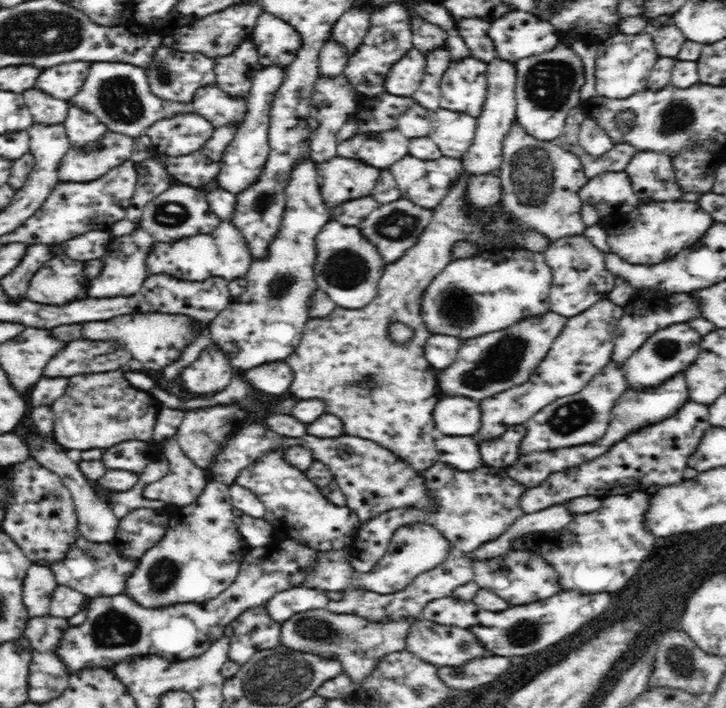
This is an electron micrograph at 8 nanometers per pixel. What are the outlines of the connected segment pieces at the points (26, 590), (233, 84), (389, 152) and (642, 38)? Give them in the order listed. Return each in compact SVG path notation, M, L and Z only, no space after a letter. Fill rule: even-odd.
M32 563L27 570L22 591L22 600L29 617L49 615L50 600L59 584L52 569Z
M252 39L242 41L230 55L214 59L215 82L232 97L248 96L251 80L263 68Z
M380 132L374 138L366 134L358 134L350 140L344 140L338 146L338 156L346 156L352 160L362 160L370 166L392 166L400 158L408 154L408 138L400 132Z
M636 34L636 36L612 36L608 38L600 50L597 48L595 66L595 91L596 95L604 96L607 99L625 99L632 96L634 92L647 90L647 80L652 68L658 60L654 42L648 34Z

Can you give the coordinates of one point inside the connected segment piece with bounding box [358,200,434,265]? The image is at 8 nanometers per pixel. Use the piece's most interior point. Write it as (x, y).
(392, 236)

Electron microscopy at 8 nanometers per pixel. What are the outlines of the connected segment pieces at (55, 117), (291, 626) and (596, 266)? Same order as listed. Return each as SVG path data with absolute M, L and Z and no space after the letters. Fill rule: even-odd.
M36 87L24 91L26 106L30 108L33 122L42 124L64 124L69 104L67 101L54 98L50 93Z
M328 609L310 610L300 612L282 624L280 645L292 651L336 657L342 663L344 672L350 677L356 691L385 654L405 650L405 638L411 624L410 619L403 619L402 622L372 623L354 614L332 614Z
M583 234L554 240L542 253L553 274L549 292L550 311L572 317L584 312L596 302L609 298L615 276L606 269L604 253Z

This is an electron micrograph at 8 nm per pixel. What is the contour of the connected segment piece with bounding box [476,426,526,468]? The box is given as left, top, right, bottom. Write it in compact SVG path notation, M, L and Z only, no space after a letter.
M510 426L508 432L504 432L502 438L496 438L496 440L482 440L476 434L476 440L480 442L480 454L482 454L484 464L502 468L502 466L510 466L512 462L516 462L518 444L524 434L526 434L524 426Z

